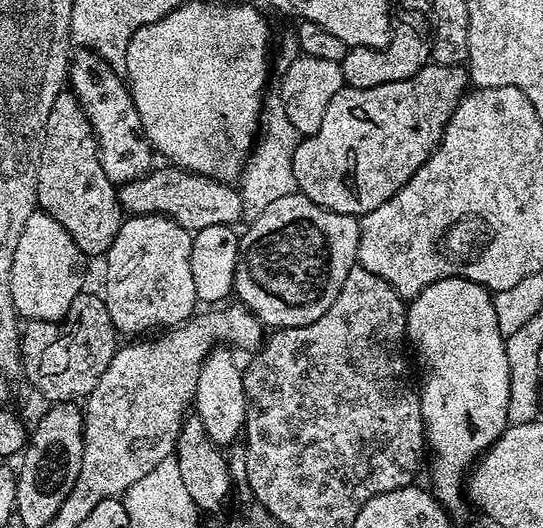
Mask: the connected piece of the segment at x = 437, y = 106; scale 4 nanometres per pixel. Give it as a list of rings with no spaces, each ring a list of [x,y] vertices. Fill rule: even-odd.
[[[433,62],[425,64],[419,72],[412,74],[412,78],[404,78],[400,82],[384,82],[384,86],[372,86],[371,88],[342,87],[332,97],[332,102],[328,102],[328,106],[324,110],[324,122],[320,122],[320,130],[316,130],[316,134],[299,139],[296,154],[292,158],[292,170],[297,191],[312,202],[316,202],[336,214],[348,214],[359,218],[367,216],[372,210],[384,206],[384,202],[391,200],[406,185],[408,178],[412,178],[412,174],[416,174],[416,170],[420,170],[420,166],[424,166],[424,162],[436,150],[456,106],[462,101],[467,91],[468,72],[462,64],[436,64]]]

